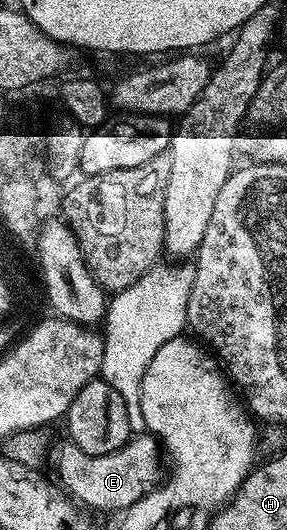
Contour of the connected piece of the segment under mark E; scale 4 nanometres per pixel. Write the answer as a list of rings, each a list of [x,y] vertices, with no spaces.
[[[150,433],[136,434],[127,440],[124,447],[108,455],[87,455],[70,441],[59,443],[56,447],[54,444],[53,459],[54,455],[55,471],[59,474],[60,481],[58,482],[62,490],[72,500],[78,501],[92,512],[122,513],[126,511],[128,507],[141,501],[141,497],[155,490],[165,475],[163,472],[163,467],[165,471],[165,459],[161,454],[161,444]]]

